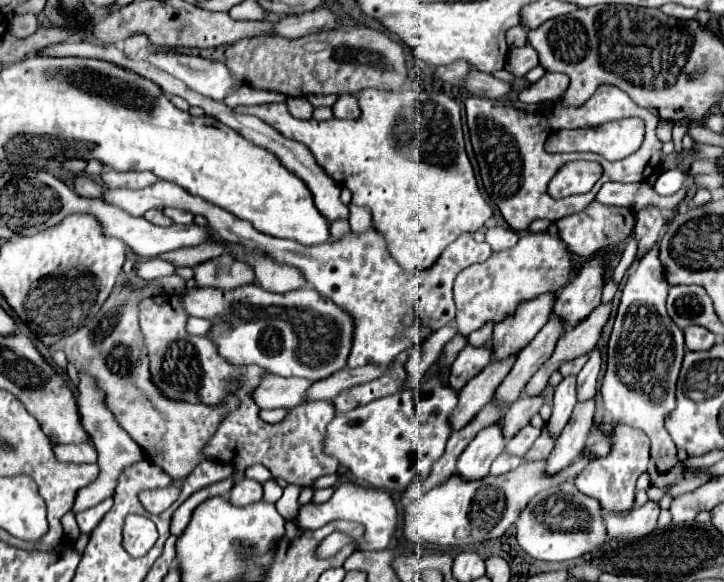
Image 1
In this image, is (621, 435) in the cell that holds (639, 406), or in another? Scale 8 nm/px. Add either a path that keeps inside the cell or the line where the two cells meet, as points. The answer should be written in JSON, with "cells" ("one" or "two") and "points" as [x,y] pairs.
{"cells":"two","points":[[614,424],[625,424],[631,426],[632,428],[640,429],[641,431],[645,432],[645,435],[648,435],[651,448],[650,463],[647,472]]}

